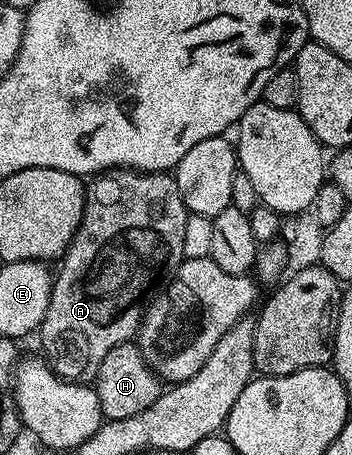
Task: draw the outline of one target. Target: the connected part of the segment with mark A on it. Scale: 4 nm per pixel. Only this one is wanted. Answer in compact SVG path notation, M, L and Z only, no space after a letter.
M109 169L103 173L97 173L87 182L84 190L84 210L80 225L76 228L76 233L72 236L72 242L68 244L62 260L59 262L60 270L57 268L54 273L52 283L52 294L50 303L46 307L46 315L42 319L38 330L40 345L44 348L42 352L43 360L48 362L53 373L57 377L64 378L65 381L77 383L88 383L93 380L106 355L118 347L118 343L133 340L139 334L140 325L144 321L144 315L148 311L148 306L160 296L165 285L176 276L176 268L185 261L184 240L186 239L186 223L189 219L189 211L184 206L182 195L178 191L178 183L171 172L163 171L160 173L141 173L134 169Z

